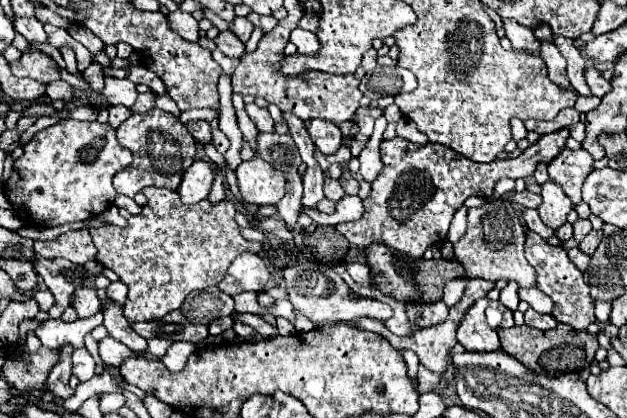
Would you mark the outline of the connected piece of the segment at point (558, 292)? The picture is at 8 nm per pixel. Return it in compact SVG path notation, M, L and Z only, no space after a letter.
M526 230L526 260L534 266L536 274L538 274L538 288L548 294L556 308L552 312L552 316L562 322L562 324L570 324L572 328L578 330L586 330L592 322L596 322L594 316L594 300L590 296L588 284L582 278L582 272L570 262L566 250L562 246L550 246L544 238L540 238L538 234L532 234L530 230Z

